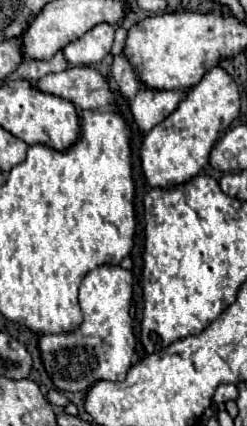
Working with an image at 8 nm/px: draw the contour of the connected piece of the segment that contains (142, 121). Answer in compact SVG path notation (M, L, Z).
M141 89L137 97L131 101L133 121L141 131L147 133L149 129L153 129L153 125L161 123L169 113L173 113L181 97L185 97L185 91Z

